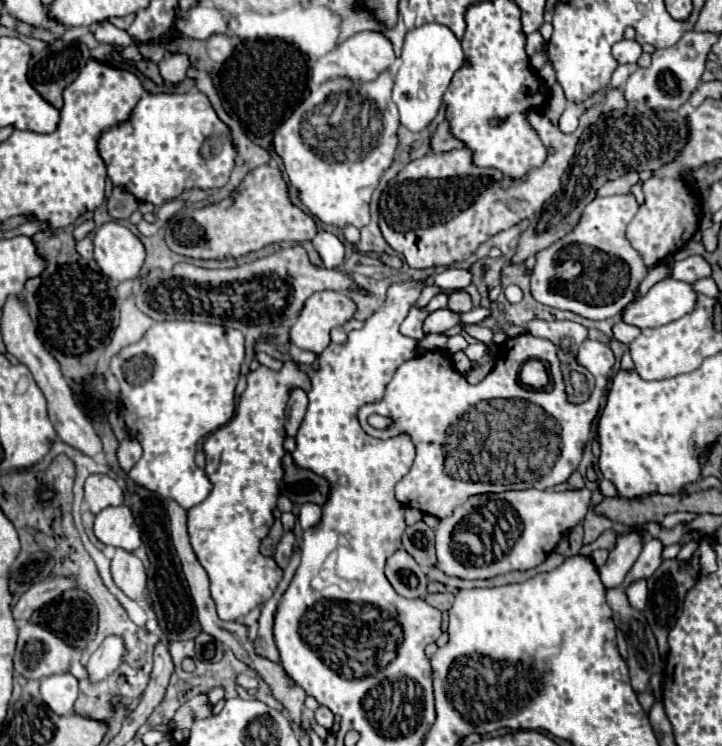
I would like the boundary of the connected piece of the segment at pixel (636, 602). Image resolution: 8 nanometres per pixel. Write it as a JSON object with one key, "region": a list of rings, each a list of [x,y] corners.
{"region":[[[634,582],[634,586],[626,588],[630,606],[634,606],[636,610],[644,610],[646,606],[646,598],[648,598],[648,590],[646,590],[646,582]]]}

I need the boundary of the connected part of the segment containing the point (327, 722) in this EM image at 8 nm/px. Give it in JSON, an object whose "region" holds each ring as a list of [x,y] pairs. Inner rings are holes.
{"region":[[[318,706],[316,712],[314,712],[314,720],[316,720],[320,726],[324,726],[324,728],[330,730],[330,726],[334,724],[334,714],[332,714],[326,706]]]}

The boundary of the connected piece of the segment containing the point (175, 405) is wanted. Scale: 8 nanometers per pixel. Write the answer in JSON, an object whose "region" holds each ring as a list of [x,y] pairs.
{"region":[[[156,322],[146,336],[120,350],[112,358],[112,374],[120,384],[118,412],[126,422],[128,434],[136,438],[144,450],[142,458],[128,472],[136,486],[160,494],[162,498],[176,500],[182,508],[200,504],[212,490],[204,470],[194,464],[196,444],[204,434],[224,426],[234,414],[234,388],[244,360],[244,336],[240,330],[222,328],[204,322]]]}

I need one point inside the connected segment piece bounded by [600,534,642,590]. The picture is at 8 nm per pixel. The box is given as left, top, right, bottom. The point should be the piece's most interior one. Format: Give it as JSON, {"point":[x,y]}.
{"point":[621,559]}

